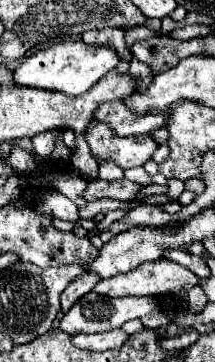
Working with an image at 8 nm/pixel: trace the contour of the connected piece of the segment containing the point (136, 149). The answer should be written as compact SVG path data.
M93 120L85 130L85 140L91 148L91 156L97 162L115 162L119 168L143 166L151 160L153 152L159 148L151 134L143 136L117 136L107 122Z

